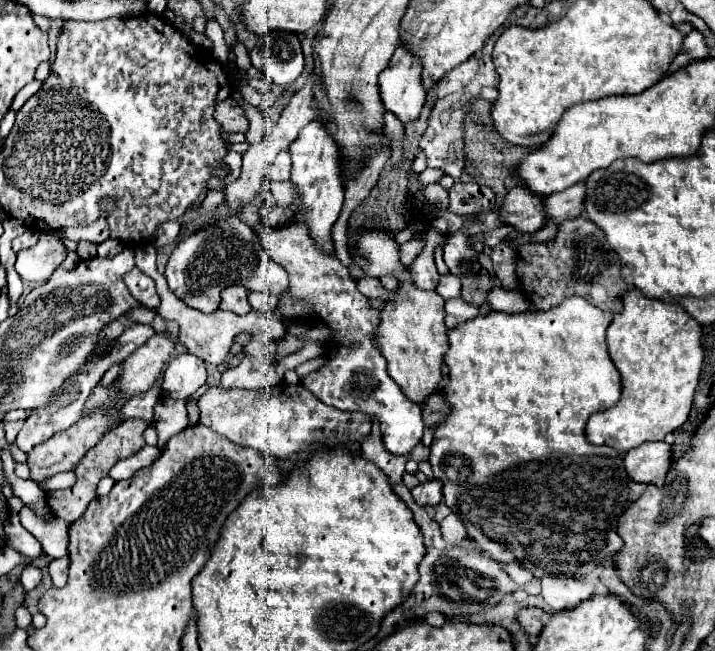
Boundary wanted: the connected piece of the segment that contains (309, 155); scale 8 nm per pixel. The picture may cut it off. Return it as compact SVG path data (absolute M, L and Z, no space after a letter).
M314 120L312 124L302 128L300 136L294 140L290 148L290 154L292 154L290 180L296 186L298 200L294 200L288 208L282 208L274 202L262 202L258 206L258 214L264 224L278 224L280 228L302 222L306 224L312 240L316 240L320 252L334 252L332 226L338 220L344 202L344 186L340 180L342 162L338 158L336 142L330 140L330 132L326 132L326 124L322 120Z

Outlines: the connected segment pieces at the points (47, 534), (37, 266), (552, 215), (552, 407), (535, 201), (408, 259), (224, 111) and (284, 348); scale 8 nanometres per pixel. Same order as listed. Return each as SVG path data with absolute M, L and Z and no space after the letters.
M24 506L20 512L22 526L34 534L34 538L42 544L42 552L50 558L68 556L68 522L62 518L44 518L38 516L32 506Z
M42 232L38 244L32 248L20 250L16 254L14 270L20 274L22 280L44 284L52 272L64 262L66 248L56 232Z
M584 184L570 186L562 192L544 198L544 214L550 222L562 224L564 220L572 220L582 214L580 208L582 200L584 200Z
M572 296L566 298L558 308L550 308L546 312L542 310L528 310L522 314L490 312L486 316L476 316L448 330L450 346L444 354L444 362L450 368L448 372L450 382L444 386L442 396L450 406L450 414L436 428L428 462L432 464L436 480L442 482L446 506L464 522L468 536L472 536L472 540L478 540L480 548L500 564L520 562L522 566L524 564L532 566L530 570L536 572L536 578L544 578L548 572L556 572L556 576L560 576L560 572L596 570L604 558L612 558L614 552L618 552L622 546L620 536L616 534L616 524L622 512L626 510L628 482L630 482L628 476L624 476L624 464L622 464L624 458L614 448L588 444L584 436L584 426L590 414L614 406L620 398L620 374L616 372L616 366L610 360L606 340L604 340L609 324L610 320L606 320L606 314L602 310L594 308L580 296Z
M524 186L512 188L500 204L500 222L512 226L522 234L532 234L544 226L544 214L540 212L542 198L532 196Z
M413 239L400 245L400 261L408 267L425 246L425 239Z
M226 98L216 104L214 118L222 126L224 132L246 132L248 130L248 120L242 108L238 106L238 102L232 98Z
M285 336L278 341L276 358L278 358L278 361L281 361L286 356L301 350L303 348L303 343L305 344L302 339L295 339L295 337L292 336Z

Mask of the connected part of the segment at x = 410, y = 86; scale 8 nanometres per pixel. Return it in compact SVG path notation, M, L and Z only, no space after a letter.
M398 46L388 68L380 72L378 84L386 110L402 124L420 116L426 102L426 90L420 84L420 60L416 60L416 56L408 56L408 52Z

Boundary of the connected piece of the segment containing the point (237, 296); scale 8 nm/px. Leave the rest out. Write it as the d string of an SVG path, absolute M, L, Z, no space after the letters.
M230 286L222 292L222 302L220 302L220 310L228 310L234 312L238 316L248 314L252 308L248 304L248 288L244 286Z

